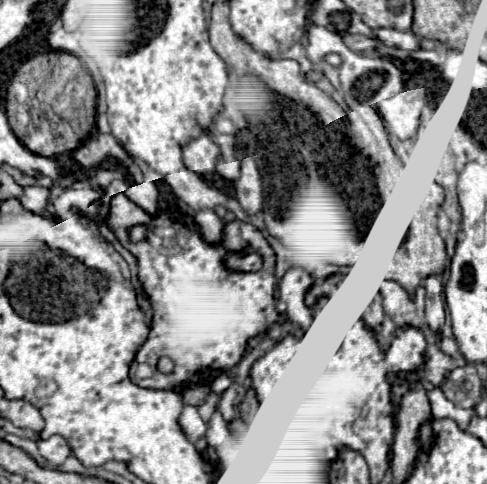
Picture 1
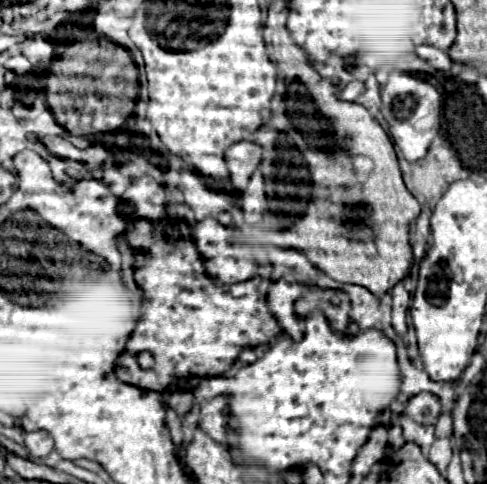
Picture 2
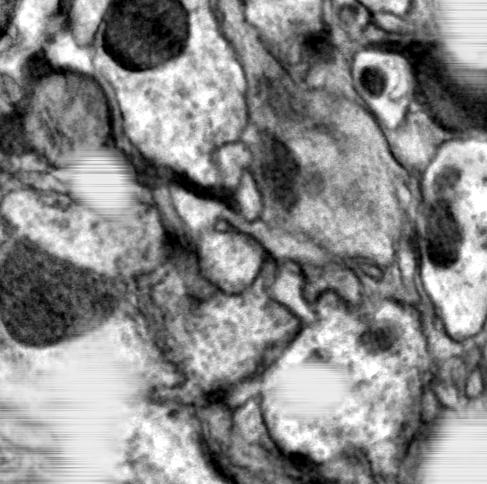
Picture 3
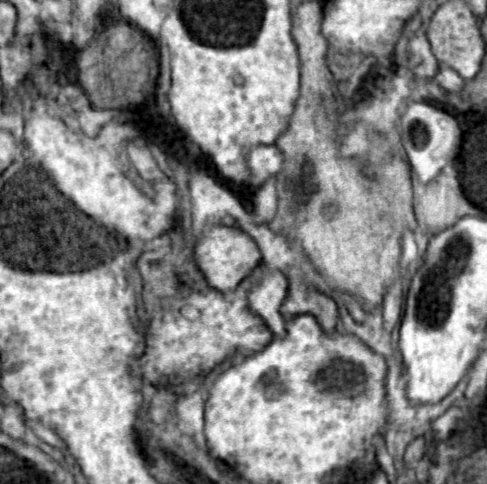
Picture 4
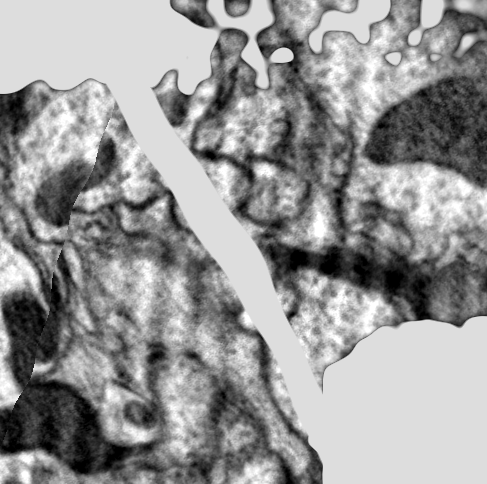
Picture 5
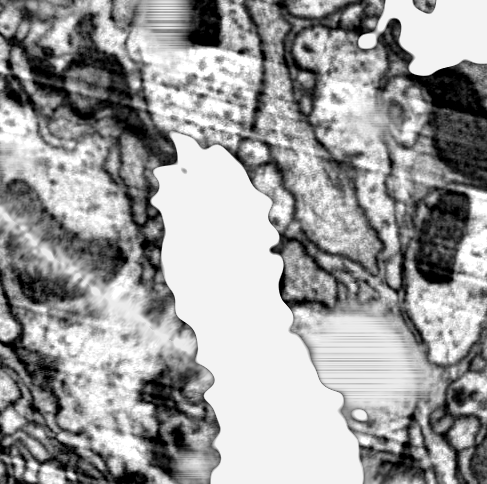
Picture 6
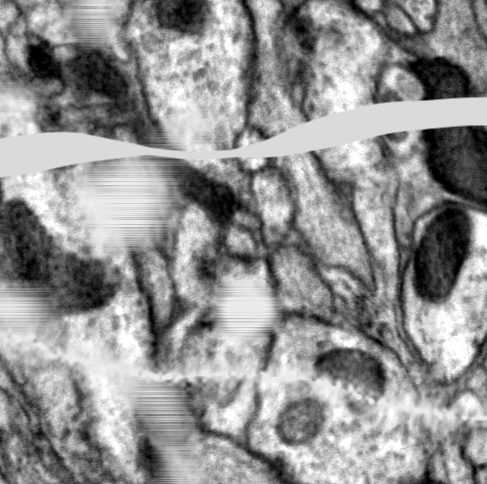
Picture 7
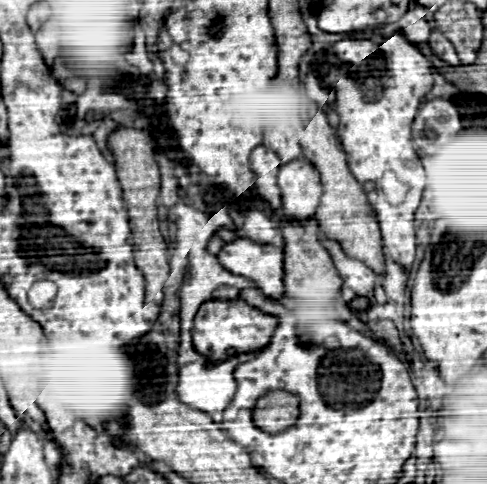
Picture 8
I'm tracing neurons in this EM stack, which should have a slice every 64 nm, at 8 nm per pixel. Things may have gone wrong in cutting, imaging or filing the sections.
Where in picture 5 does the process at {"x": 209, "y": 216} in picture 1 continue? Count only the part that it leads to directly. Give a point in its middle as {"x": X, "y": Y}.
{"x": 281, "y": 194}

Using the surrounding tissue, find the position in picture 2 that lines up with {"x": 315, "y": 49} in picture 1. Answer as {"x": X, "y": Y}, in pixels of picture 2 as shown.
{"x": 364, "y": 65}

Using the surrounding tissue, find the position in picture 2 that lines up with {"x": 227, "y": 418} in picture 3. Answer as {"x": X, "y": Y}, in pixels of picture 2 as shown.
{"x": 194, "y": 412}

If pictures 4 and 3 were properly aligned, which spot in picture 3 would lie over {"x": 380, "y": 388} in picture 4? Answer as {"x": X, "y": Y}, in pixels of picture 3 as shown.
{"x": 421, "y": 334}

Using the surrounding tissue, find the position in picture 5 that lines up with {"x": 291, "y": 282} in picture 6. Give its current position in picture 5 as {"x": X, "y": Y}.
{"x": 167, "y": 214}

